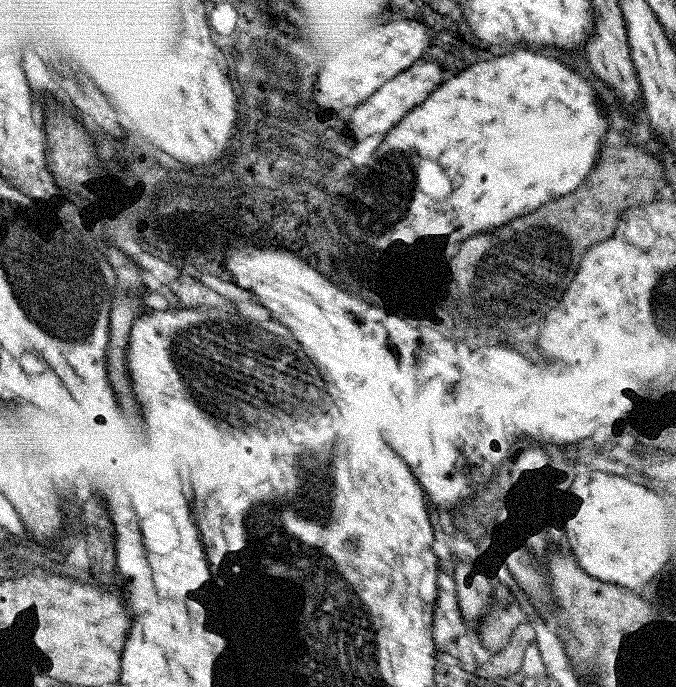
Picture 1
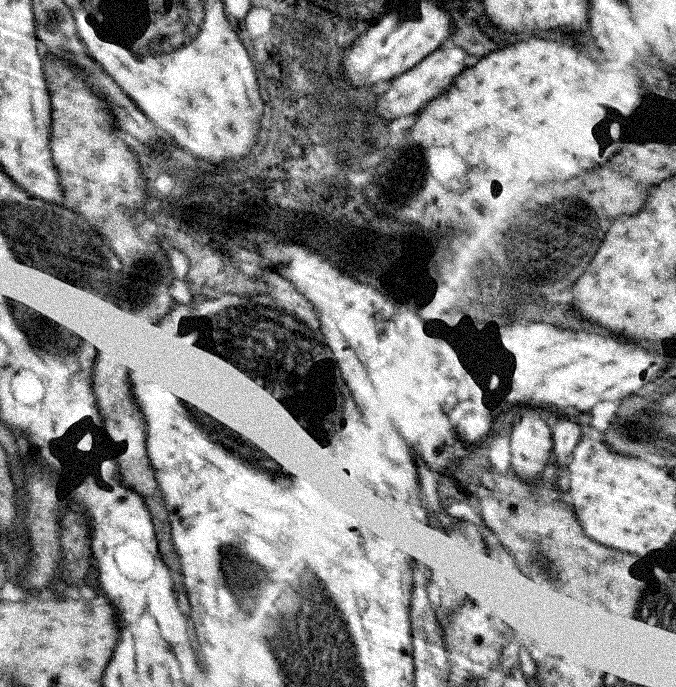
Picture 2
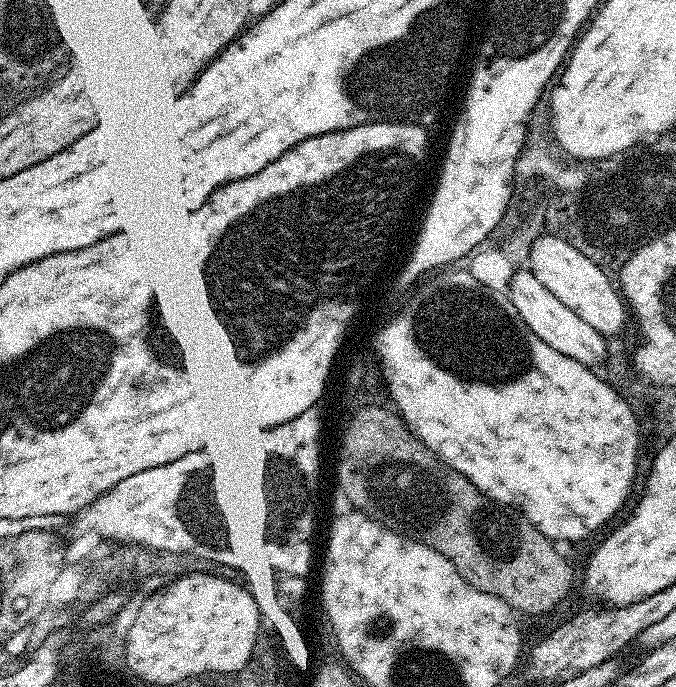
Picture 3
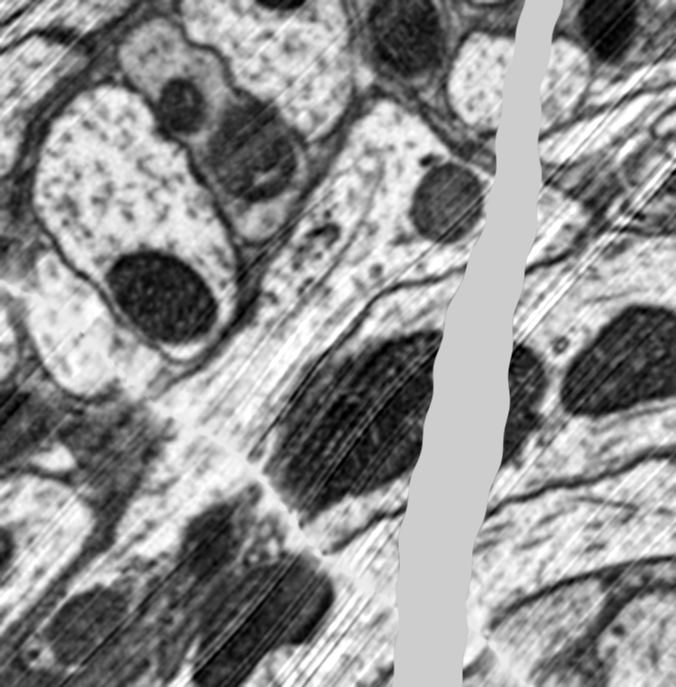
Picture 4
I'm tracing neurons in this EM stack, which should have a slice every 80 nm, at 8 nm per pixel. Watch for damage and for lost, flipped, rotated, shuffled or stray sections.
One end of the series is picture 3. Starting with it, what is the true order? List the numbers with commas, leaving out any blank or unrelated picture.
3, 4, 1, 2

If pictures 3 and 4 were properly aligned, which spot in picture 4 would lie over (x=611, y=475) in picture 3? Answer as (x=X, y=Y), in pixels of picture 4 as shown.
(x=69, y=150)

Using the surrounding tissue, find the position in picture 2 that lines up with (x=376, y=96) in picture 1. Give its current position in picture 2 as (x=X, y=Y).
(x=392, y=85)

